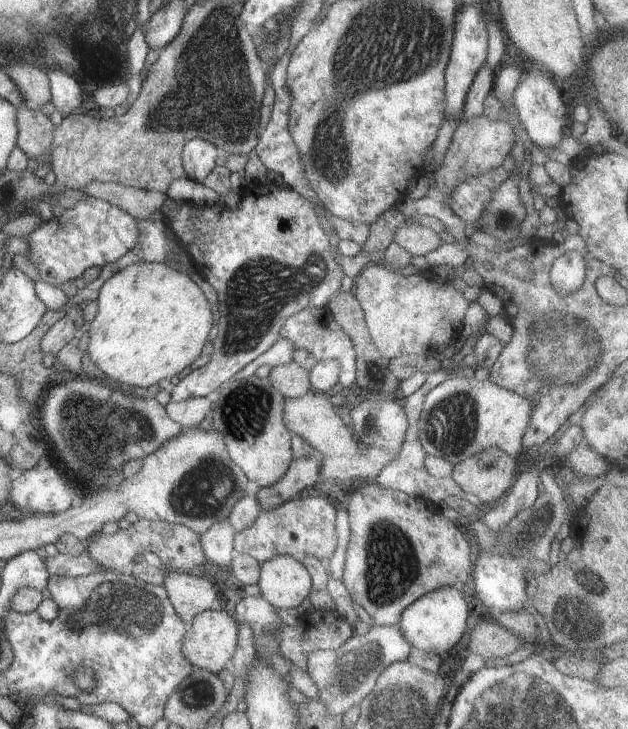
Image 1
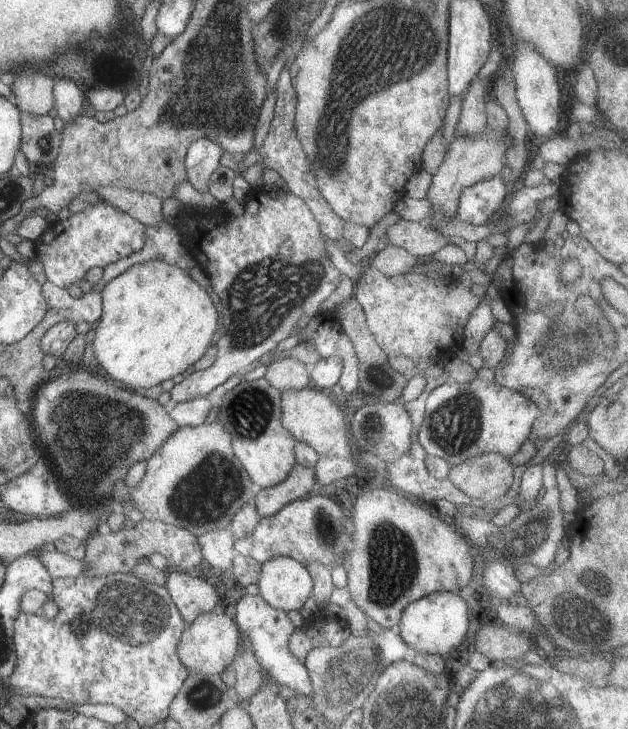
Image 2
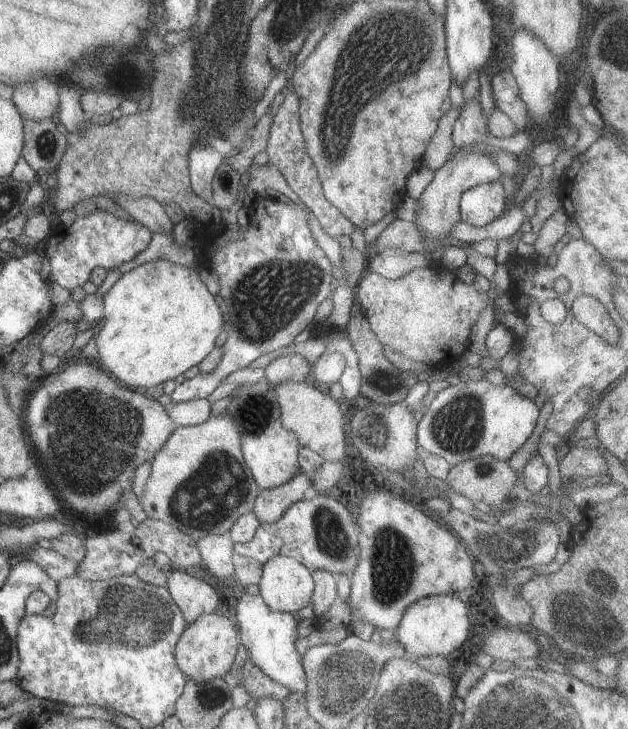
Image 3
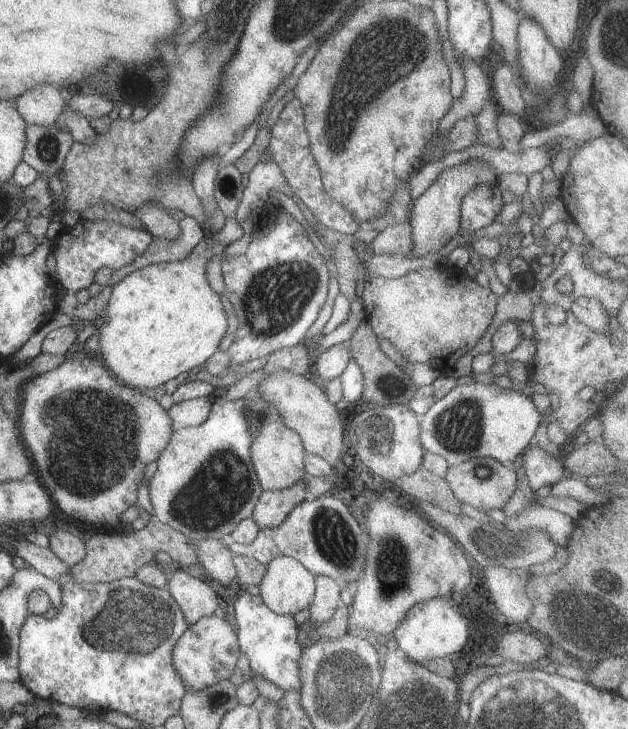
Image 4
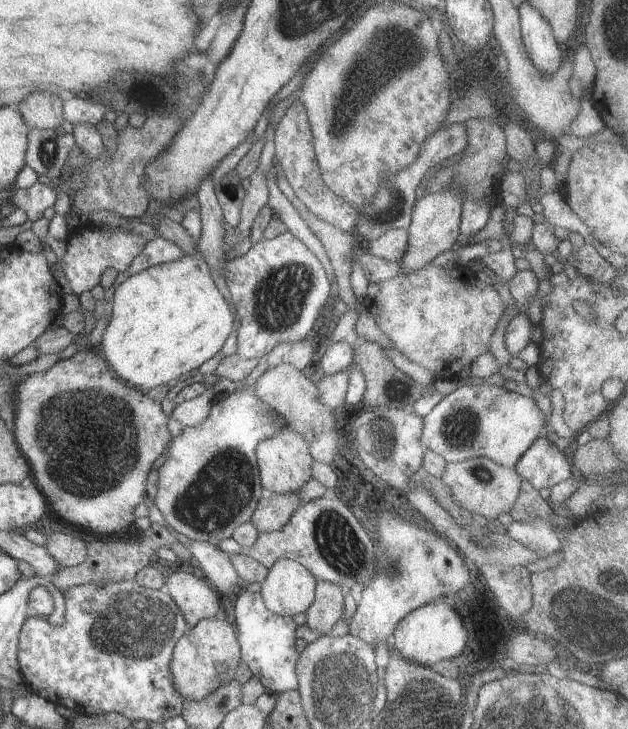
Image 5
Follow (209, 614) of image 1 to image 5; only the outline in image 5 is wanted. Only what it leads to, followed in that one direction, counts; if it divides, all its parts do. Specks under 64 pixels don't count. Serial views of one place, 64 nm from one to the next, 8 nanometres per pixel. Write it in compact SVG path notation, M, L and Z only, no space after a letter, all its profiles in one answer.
M212 618L202 619L178 639L169 667L180 696L184 700L201 701L220 686L234 680L240 660L241 648L236 638L236 629L227 621Z

